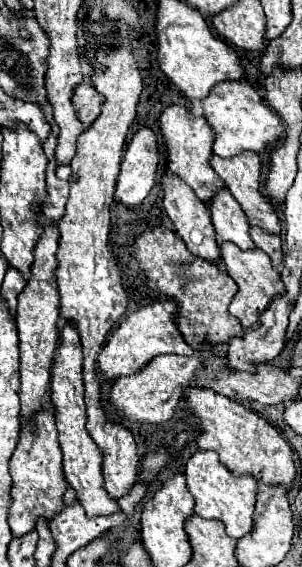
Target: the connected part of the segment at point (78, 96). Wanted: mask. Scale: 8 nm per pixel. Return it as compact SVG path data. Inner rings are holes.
M79 83L73 93L73 105L77 109L77 117L81 119L81 123L89 127L101 111L103 95L95 87L91 87L91 83Z

